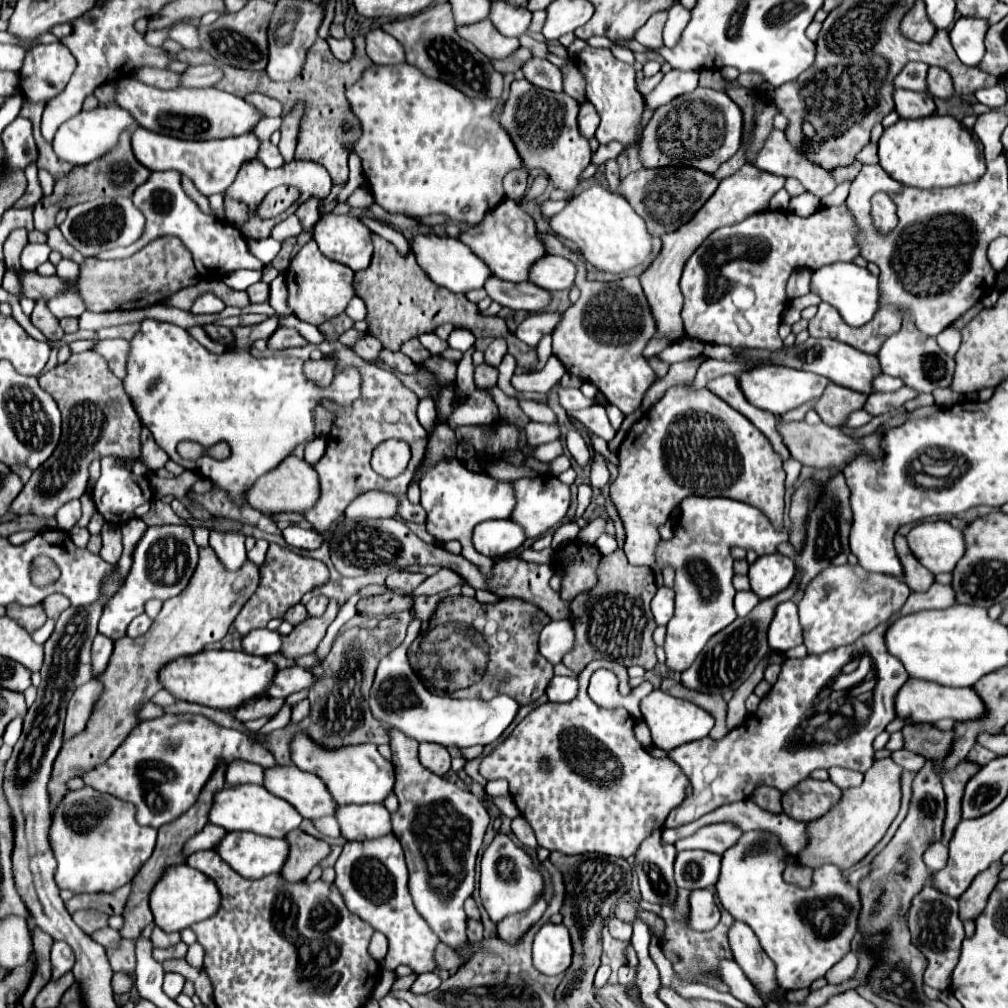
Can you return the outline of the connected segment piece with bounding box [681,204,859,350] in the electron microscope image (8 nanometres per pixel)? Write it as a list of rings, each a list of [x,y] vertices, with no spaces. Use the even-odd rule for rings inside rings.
[[[845,204],[821,208],[807,218],[801,218],[791,212],[759,212],[745,218],[743,222],[715,230],[693,252],[693,256],[687,260],[683,270],[681,292],[685,296],[685,306],[681,316],[685,324],[685,334],[701,342],[719,342],[719,344],[729,344],[735,348],[739,344],[751,346],[751,348],[769,348],[769,350],[781,348],[783,340],[779,338],[777,328],[781,324],[783,310],[789,302],[785,284],[791,272],[797,268],[817,270],[835,262],[851,262],[859,254],[853,234],[855,234],[855,224],[851,222],[851,216],[847,214]],[[737,284],[749,286],[755,292],[755,304],[749,310],[739,310],[731,300],[731,290]]]

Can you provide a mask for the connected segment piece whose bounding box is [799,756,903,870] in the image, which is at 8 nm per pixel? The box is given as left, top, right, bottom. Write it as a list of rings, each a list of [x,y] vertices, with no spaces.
[[[889,756],[877,760],[867,772],[865,780],[857,788],[843,792],[839,804],[827,812],[823,818],[807,826],[809,846],[799,854],[799,862],[811,868],[823,864],[837,864],[843,870],[849,870],[861,862],[885,836],[889,824],[895,820],[901,808],[901,774],[903,768],[895,764]]]

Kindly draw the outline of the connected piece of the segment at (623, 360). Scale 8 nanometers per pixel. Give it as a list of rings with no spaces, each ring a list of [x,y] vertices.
[[[627,276],[617,282],[583,280],[577,286],[581,290],[581,298],[563,312],[563,322],[559,322],[559,326],[553,330],[553,354],[563,362],[569,374],[595,384],[599,392],[605,394],[609,404],[615,404],[627,416],[641,406],[645,390],[655,382],[655,372],[643,358],[643,348],[655,334],[655,320],[639,286],[639,278]]]

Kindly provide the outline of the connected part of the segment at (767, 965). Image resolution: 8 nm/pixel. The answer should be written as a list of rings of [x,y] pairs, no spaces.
[[[735,920],[733,926],[729,928],[729,944],[733,950],[735,962],[743,968],[747,978],[761,988],[761,992],[771,992],[777,982],[775,982],[775,966],[763,954],[763,948],[759,946],[755,932],[745,924]]]

